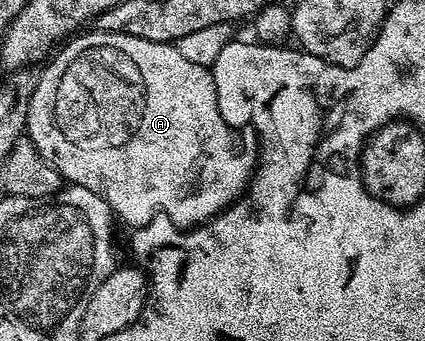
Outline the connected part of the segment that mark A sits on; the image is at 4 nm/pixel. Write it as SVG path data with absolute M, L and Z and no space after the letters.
M110 29L88 31L74 34L60 48L62 51L58 50L44 64L45 72L42 70L33 84L27 109L25 135L33 142L35 149L39 149L41 156L59 172L62 180L68 181L76 188L91 189L91 193L103 197L103 201L107 201L107 205L113 210L114 216L120 222L122 219L129 229L147 225L153 220L155 213L167 216L174 225L182 229L196 227L199 223L214 219L220 211L224 211L241 198L245 194L245 188L249 186L249 180L253 178L255 155L233 136L232 129L225 124L226 116L217 108L217 90L212 70L203 65L195 65L195 61L187 61L187 57L183 57L183 53L179 53L179 49L173 43L156 43L142 37L120 35Z

